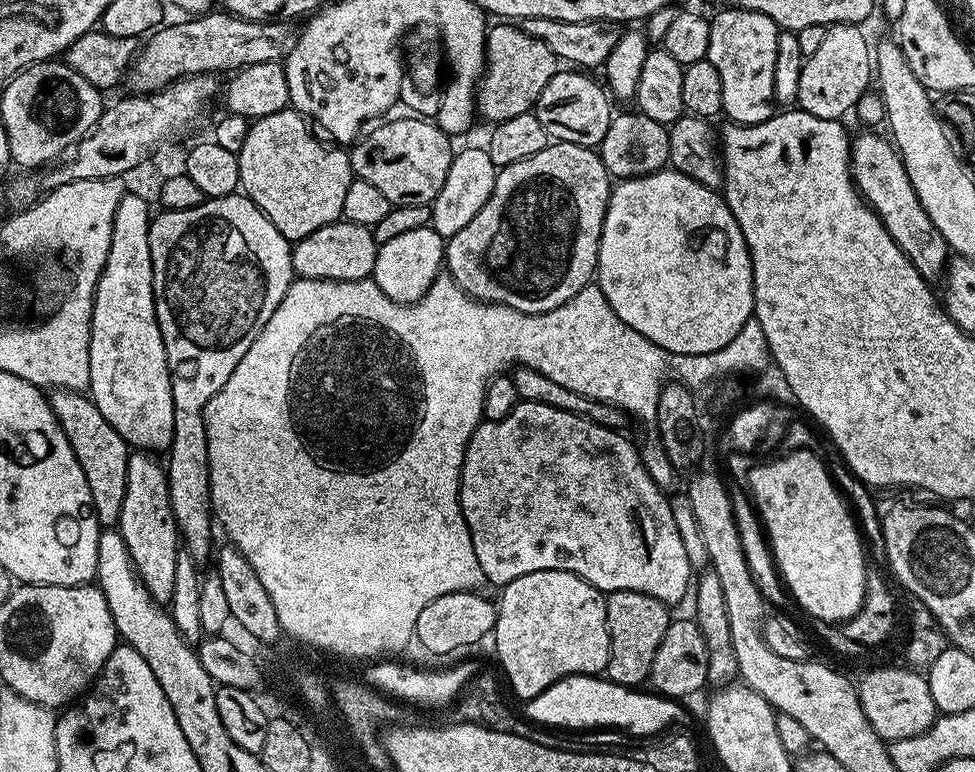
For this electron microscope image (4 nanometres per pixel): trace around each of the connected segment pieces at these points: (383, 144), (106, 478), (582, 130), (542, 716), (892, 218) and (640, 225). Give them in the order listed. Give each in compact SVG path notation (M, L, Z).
M408 116L405 120L388 120L385 124L377 123L372 133L361 135L351 145L350 159L352 171L359 179L370 182L377 190L382 190L386 198L390 198L393 206L397 204L431 204L432 199L442 190L442 182L446 182L446 174L450 170L450 162L454 155L453 141L431 119L415 120Z
M56 390L51 393L50 403L78 462L86 482L90 486L92 509L96 512L96 521L101 526L119 525L122 514L122 498L126 496L126 470L130 445L102 418L98 406L85 393Z
M580 70L568 71L572 72L557 71L556 76L546 82L546 90L542 90L534 109L536 117L553 141L595 149L602 142L612 121L613 101L599 79L591 80L588 77L591 75Z
M568 676L566 679L560 680L557 684L552 684L545 692L534 697L533 700L527 701L527 703L523 705L525 712L523 712L523 715L527 717L529 721L535 722L540 726L551 726L554 728L578 728L581 730L603 730L608 724L628 724L628 728L636 728L636 732L652 732L652 728L672 728L673 725L675 725L675 720L683 718L684 712L678 705L676 705L679 703L677 703L675 699L661 696L652 690L647 690L648 692L640 691L644 690L637 690L635 687L627 684L615 684L613 680L607 678L597 678L596 676Z
M864 130L861 136L853 135L850 140L852 182L857 192L864 197L876 217L886 226L890 238L906 254L906 258L918 270L922 279L938 281L945 275L950 261L950 249L938 227L919 202L918 194L911 185L904 160L891 139L879 136L876 130Z
M671 166L645 176L630 176L612 184L612 193L608 196L608 209L602 226L602 238L598 246L594 280L602 290L602 294L606 294L606 302L610 302L614 314L618 314L618 318L622 318L626 326L638 330L638 334L642 334L673 357L701 356L711 354L714 350L722 350L722 346L730 343L740 333L742 326L754 316L752 311L752 263L748 247L742 238L742 230L730 206L717 189L702 186L702 182L688 178L686 174L676 171Z

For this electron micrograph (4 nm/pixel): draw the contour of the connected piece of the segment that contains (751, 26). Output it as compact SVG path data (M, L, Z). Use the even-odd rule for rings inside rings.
M725 7L710 20L710 46L706 59L722 77L723 115L734 124L766 122L778 111L774 98L774 58L778 58L781 29L766 14Z

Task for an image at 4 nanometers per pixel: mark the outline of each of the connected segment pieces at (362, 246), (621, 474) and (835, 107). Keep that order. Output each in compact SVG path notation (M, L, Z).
M341 218L292 244L292 270L297 277L308 282L364 282L374 270L376 249L377 242L372 237L371 228Z
M521 400L520 403L514 406L514 410L510 410L510 414L506 418L502 418L501 420L481 420L479 426L474 430L470 442L466 446L466 454L462 462L462 470L460 471L460 509L466 518L466 526L470 530L470 538L474 542L474 554L478 554L478 566L482 568L482 574L489 585L497 584L497 586L503 586L515 580L520 580L522 574L534 574L538 570L562 570L563 572L572 572L576 576L582 577L586 582L593 584L599 592L605 594L617 592L618 590L634 590L642 594L650 594L650 598L658 598L663 604L669 606L675 606L687 592L689 595L690 585L694 580L694 569L690 558L686 558L686 546L682 546L682 534L678 534L678 526L674 526L674 518L677 513L668 505L668 500L660 493L659 486L652 481L652 476L648 473L648 468L644 465L644 460L640 457L639 450L623 436L624 434L623 431L615 428L603 428L601 424L595 424L592 420L588 420L584 416L572 414L566 410L560 410L558 406L546 406L542 402L530 402L529 400Z
M834 24L828 28L822 47L805 59L798 78L799 111L814 114L814 118L840 120L851 113L856 104L869 91L874 80L874 52L868 48L863 27L855 24Z

